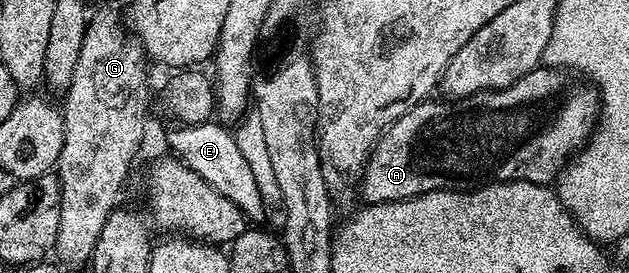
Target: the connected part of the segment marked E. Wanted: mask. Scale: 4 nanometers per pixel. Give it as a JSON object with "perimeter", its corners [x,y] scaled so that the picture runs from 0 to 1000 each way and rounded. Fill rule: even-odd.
{"perimeter":[[[332,440],[312,458],[281,458],[267,498],[277,549],[275,568],[308,623],[321,656],[356,725],[364,725],[397,813],[413,813],[426,758],[407,670],[399,612],[394,604],[375,520],[374,495],[356,465]]]}

